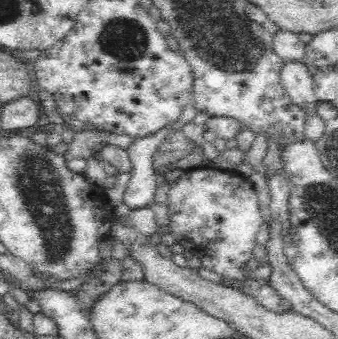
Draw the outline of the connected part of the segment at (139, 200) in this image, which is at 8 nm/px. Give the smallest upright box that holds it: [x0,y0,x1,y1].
[123,123,174,209]

